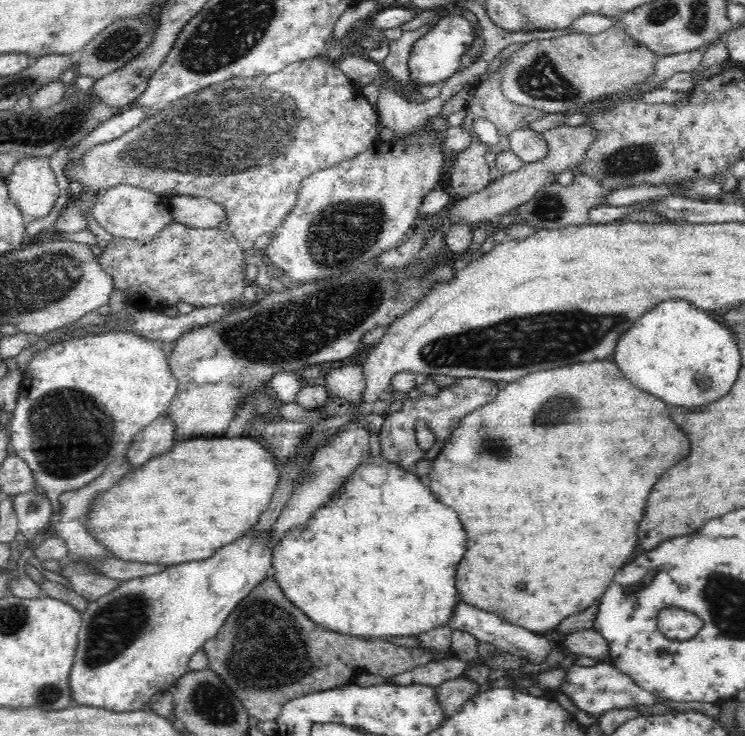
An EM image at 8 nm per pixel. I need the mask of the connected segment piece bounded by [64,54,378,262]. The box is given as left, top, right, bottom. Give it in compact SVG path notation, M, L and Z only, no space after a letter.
M323 54L285 66L280 72L275 72L271 75L225 80L170 103L168 108L161 110L158 114L154 114L152 118L145 118L138 126L128 130L128 132L124 132L120 138L114 138L114 140L110 140L106 144L92 146L78 162L68 162L64 168L64 175L67 177L68 182L80 181L80 185L82 185L81 191L94 191L96 194L105 192L107 188L112 188L119 184L129 184L145 188L154 194L164 196L164 198L166 198L166 195L167 198L174 195L186 195L212 199L214 202L220 203L224 208L224 226L238 239L240 246L244 249L246 262L255 261L257 259L256 254L252 250L254 242L262 234L276 230L286 220L288 212L292 212L292 208L296 206L298 190L300 190L300 184L302 184L304 178L308 178L312 173L325 168L336 166L344 160L350 160L354 156L358 156L360 152L366 152L378 140L378 125L376 125L378 124L378 113L376 113L376 108L370 103L362 90L362 87L355 85L340 70L337 62L330 61Z

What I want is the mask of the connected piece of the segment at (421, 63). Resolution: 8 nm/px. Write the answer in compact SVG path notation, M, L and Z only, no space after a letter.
M449 15L436 20L433 29L430 29L424 36L418 38L410 50L409 57L409 84L414 88L416 84L443 83L448 77L458 72L461 58L470 48L475 39L474 27L462 15Z

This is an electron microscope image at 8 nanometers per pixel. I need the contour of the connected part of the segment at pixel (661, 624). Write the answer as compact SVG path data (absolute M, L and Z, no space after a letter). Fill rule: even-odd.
M666 608L658 615L658 628L670 640L690 640L703 627L704 621L682 608Z

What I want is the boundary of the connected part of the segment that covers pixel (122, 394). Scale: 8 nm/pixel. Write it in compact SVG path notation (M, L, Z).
M130 332L98 333L78 336L66 339L51 347L42 348L38 350L36 355L32 358L27 368L22 372L22 375L20 395L16 403L16 408L12 416L10 416L7 425L9 448L11 454L18 455L28 463L28 466L32 469L34 481L36 481L38 486L42 486L45 495L50 498L50 500L58 500L63 492L82 488L95 478L102 476L102 472L104 472L116 458L124 454L136 434L144 427L147 427L148 424L152 424L152 421L156 420L158 416L167 414L168 407L170 403L174 401L178 390L177 378L174 376L171 366L169 365L169 357L162 351L161 343Z

